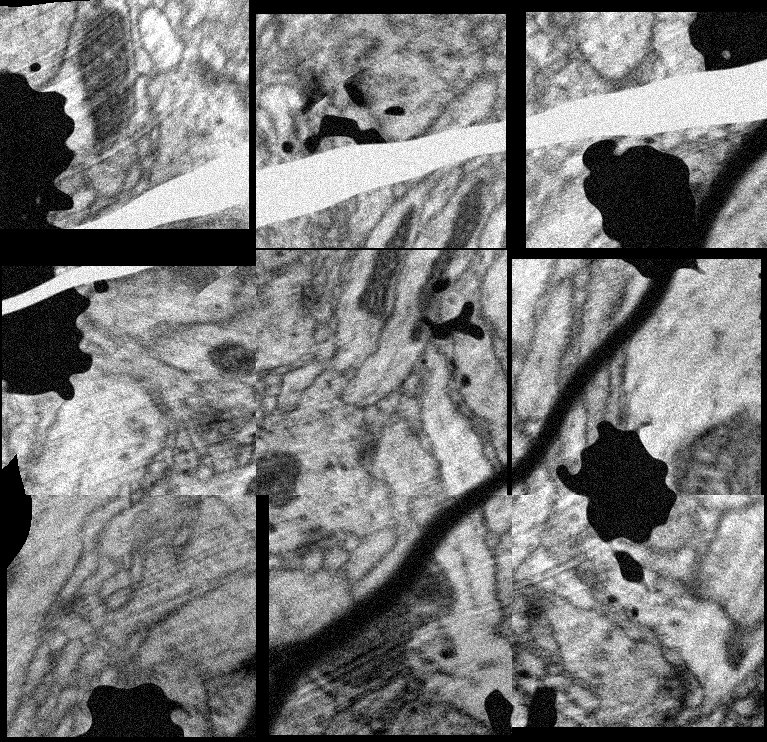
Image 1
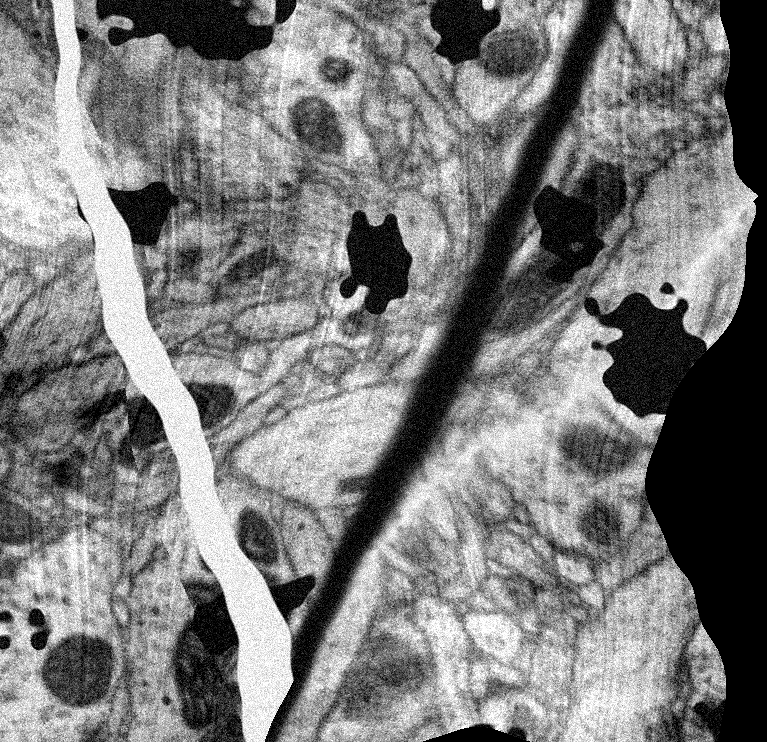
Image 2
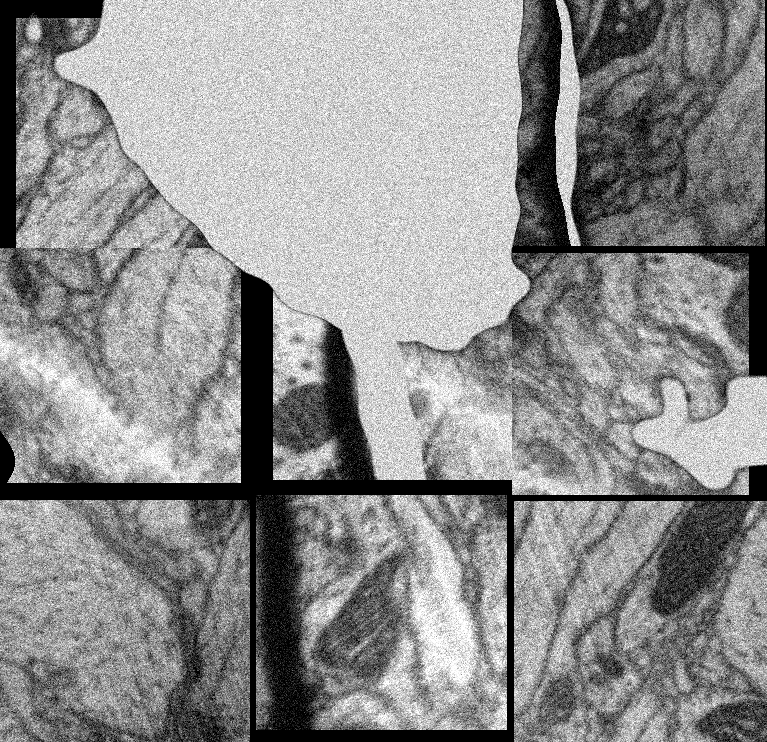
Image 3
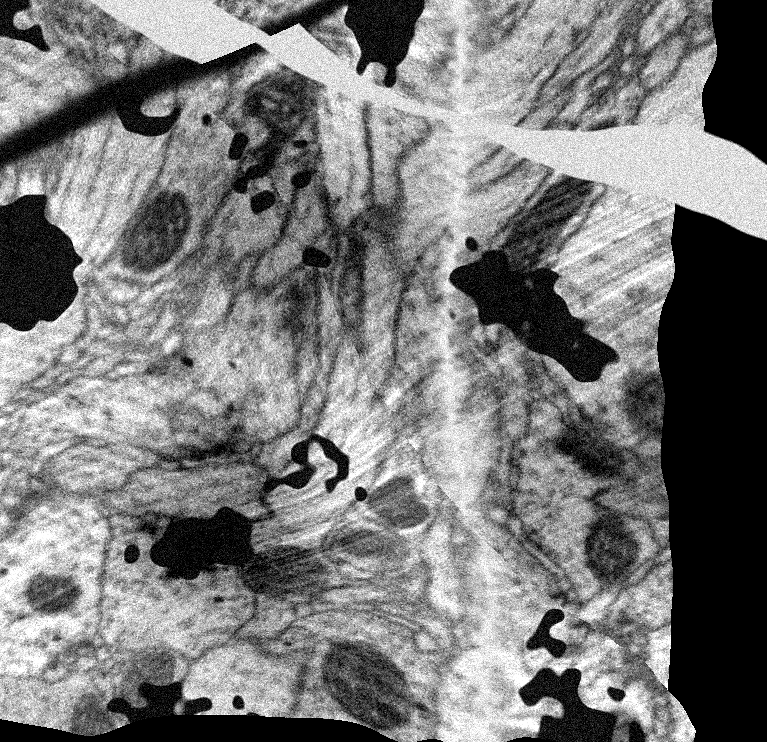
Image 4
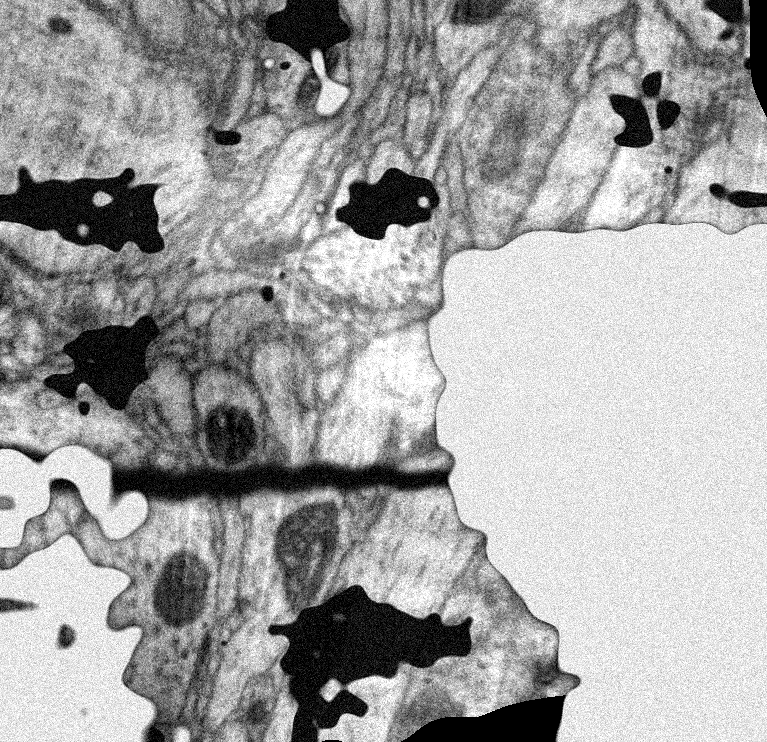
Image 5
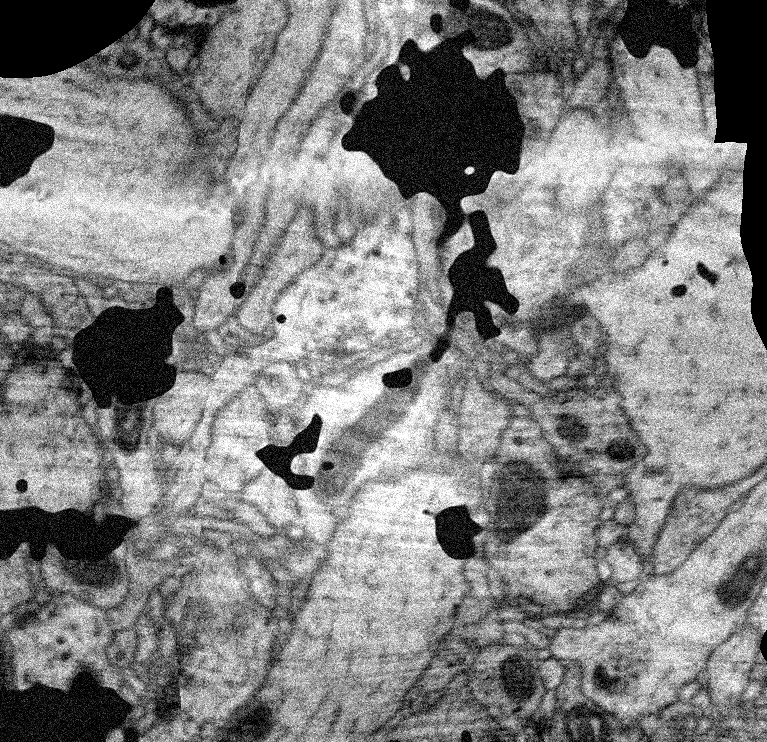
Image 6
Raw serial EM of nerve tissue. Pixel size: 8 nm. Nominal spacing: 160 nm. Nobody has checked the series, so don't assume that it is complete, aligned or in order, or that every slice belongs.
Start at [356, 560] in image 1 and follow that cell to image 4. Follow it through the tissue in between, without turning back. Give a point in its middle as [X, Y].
[274, 459]

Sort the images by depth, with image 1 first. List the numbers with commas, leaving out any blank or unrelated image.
1, 4, 3, 2, 5, 6

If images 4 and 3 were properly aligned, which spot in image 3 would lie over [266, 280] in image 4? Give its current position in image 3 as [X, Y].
[630, 95]

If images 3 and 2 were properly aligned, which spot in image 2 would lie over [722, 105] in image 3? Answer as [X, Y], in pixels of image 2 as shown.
[412, 341]

